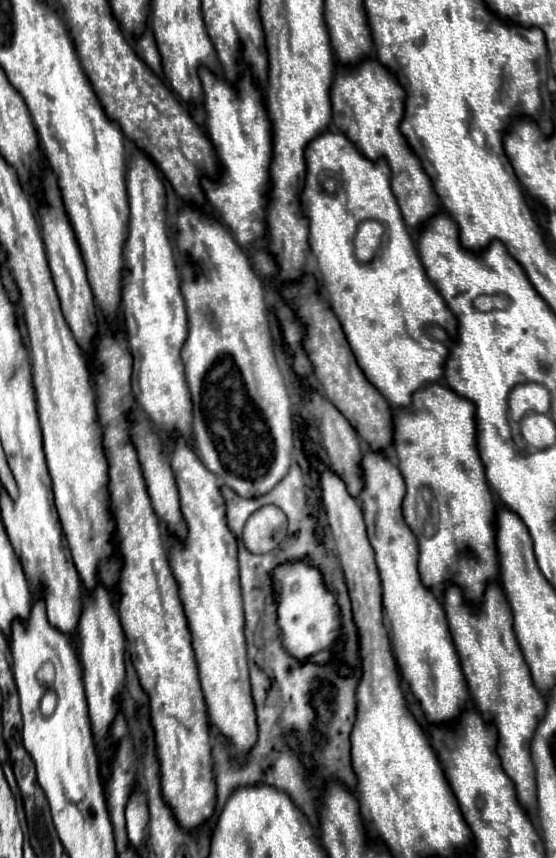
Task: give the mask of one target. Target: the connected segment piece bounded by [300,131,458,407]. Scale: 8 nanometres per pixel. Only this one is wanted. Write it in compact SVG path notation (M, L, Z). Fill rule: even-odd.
M330 131L312 139L304 157L306 185L300 201L302 215L308 219L310 253L318 261L324 297L342 323L366 379L392 407L410 407L416 389L442 379L448 357L448 345L434 341L426 333L428 327L444 327L454 337L458 321L420 263L412 231L404 223L390 189L390 167L386 159L372 161L344 133ZM330 173L340 183L336 195L322 193L320 187L320 175ZM368 219L382 223L386 235L380 253L372 261L360 263L354 253L354 237L358 225Z

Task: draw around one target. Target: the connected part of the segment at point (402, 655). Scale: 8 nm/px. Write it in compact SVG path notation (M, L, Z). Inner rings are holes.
M364 451L362 455L364 487L358 495L368 539L376 553L376 565L382 579L382 603L392 623L392 649L398 669L410 693L420 705L428 723L450 723L468 705L468 687L460 669L460 661L448 631L444 607L436 593L422 585L418 573L418 541L402 517L402 499L406 495L404 479L388 455Z

